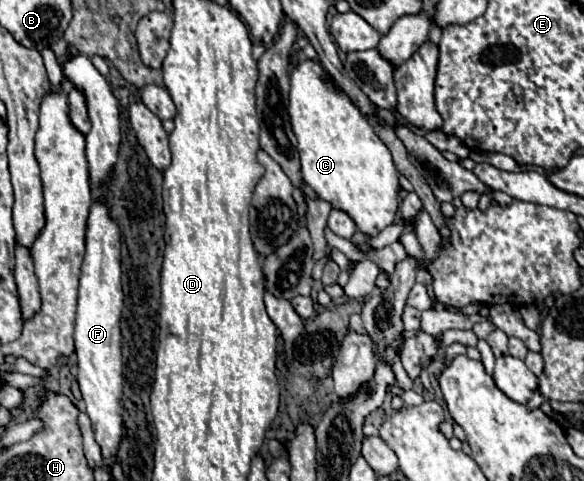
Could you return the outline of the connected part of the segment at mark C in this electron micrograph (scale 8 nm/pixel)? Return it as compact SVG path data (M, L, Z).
M300 61L290 75L290 123L298 139L300 173L304 183L318 199L328 201L352 217L356 229L376 237L384 227L394 223L398 211L398 169L390 149L380 141L360 109L322 79L322 65Z

